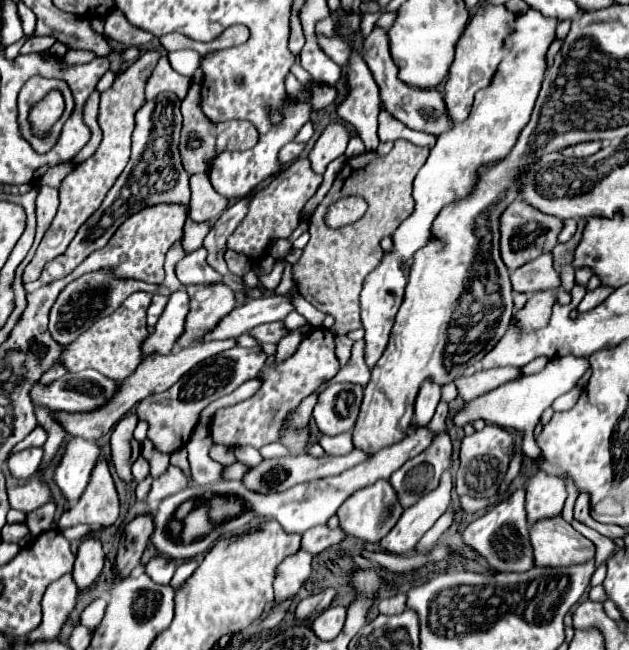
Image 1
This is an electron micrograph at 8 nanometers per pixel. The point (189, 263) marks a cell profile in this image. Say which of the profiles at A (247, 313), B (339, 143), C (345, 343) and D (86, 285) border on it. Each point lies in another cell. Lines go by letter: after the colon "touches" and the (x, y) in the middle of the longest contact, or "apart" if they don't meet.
A: apart
B: apart
C: apart
D: apart

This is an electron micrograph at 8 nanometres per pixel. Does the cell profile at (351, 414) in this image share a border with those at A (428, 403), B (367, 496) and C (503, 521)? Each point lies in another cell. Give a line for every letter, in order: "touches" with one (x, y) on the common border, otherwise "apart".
A: apart
B: apart
C: apart

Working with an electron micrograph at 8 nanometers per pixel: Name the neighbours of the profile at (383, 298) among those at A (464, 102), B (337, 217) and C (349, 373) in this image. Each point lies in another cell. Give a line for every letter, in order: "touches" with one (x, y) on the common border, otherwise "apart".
A: touches (494, 73)
B: apart
C: touches (364, 355)

